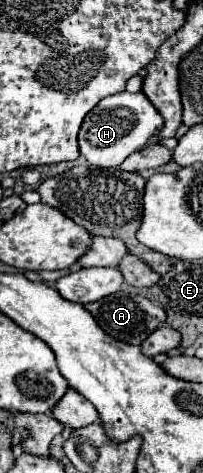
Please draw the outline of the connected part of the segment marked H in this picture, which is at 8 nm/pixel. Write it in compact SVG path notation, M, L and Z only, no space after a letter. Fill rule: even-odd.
M116 93L112 97L104 97L82 121L78 133L80 153L86 157L90 165L96 167L118 167L126 157L136 151L142 151L148 145L158 143L164 119L156 111L156 107L142 93ZM114 109L130 109L130 111L114 111Z

